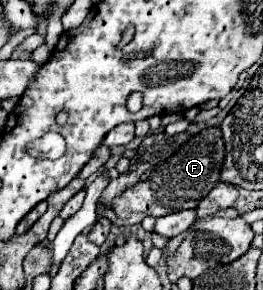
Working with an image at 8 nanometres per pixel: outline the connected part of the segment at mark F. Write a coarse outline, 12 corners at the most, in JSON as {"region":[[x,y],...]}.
{"region":[[219,126],[189,138],[165,174],[97,214],[139,224],[197,204],[221,182]]}

